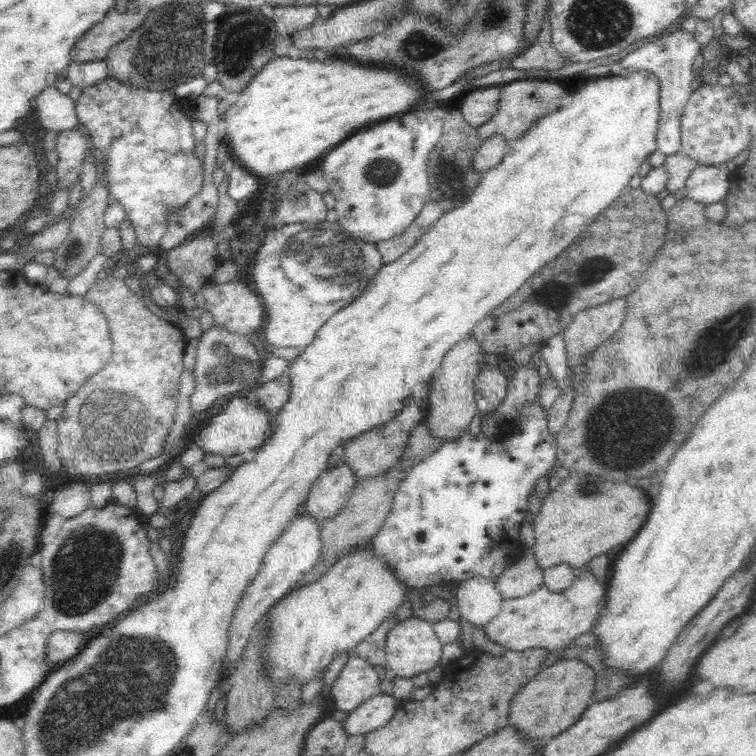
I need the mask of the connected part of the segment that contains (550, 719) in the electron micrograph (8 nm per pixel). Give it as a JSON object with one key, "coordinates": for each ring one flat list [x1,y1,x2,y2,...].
{"coordinates":[[570,658,558,660,533,676,510,699,508,725,513,726,524,738,546,740,564,732,576,721,593,700,596,672,585,662]]}

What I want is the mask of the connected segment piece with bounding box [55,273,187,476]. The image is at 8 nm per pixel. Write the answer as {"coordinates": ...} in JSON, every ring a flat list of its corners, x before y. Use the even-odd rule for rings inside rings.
{"coordinates":[[111,273,104,279,96,280,84,297,95,304,108,319,114,348,110,364,65,400,64,411,55,420,59,454,62,458,61,468,72,476,104,475,128,470,139,466,141,462,161,456,177,409,184,345,187,341,178,325,167,323,154,315,136,291,126,286,122,278,112,276]]}

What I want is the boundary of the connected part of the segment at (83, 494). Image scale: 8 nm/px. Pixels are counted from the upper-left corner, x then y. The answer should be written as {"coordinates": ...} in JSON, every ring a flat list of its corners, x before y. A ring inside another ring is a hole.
{"coordinates":[[70,482,54,492,50,513,62,518,76,518,92,506,90,487,84,482]]}

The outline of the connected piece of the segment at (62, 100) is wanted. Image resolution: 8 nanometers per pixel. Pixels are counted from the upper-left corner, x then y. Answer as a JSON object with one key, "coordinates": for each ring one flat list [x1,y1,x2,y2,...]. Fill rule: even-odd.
{"coordinates":[[55,84,46,86,35,99,38,120,48,131,81,129,76,117,76,102,68,94,62,94]]}

